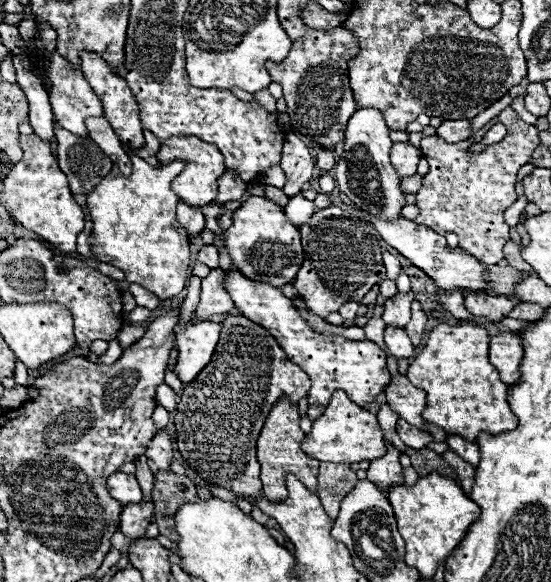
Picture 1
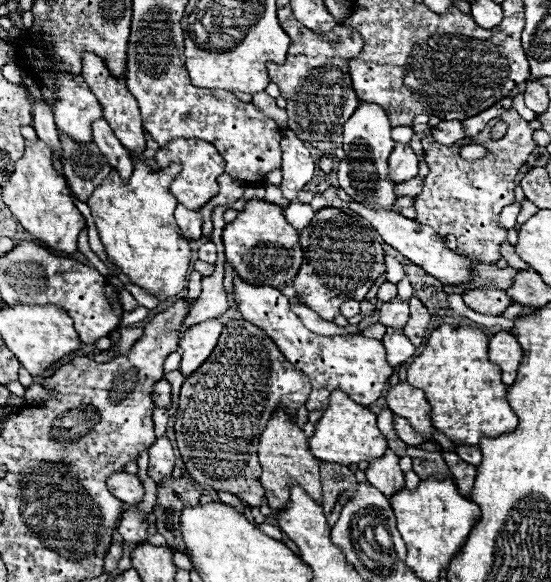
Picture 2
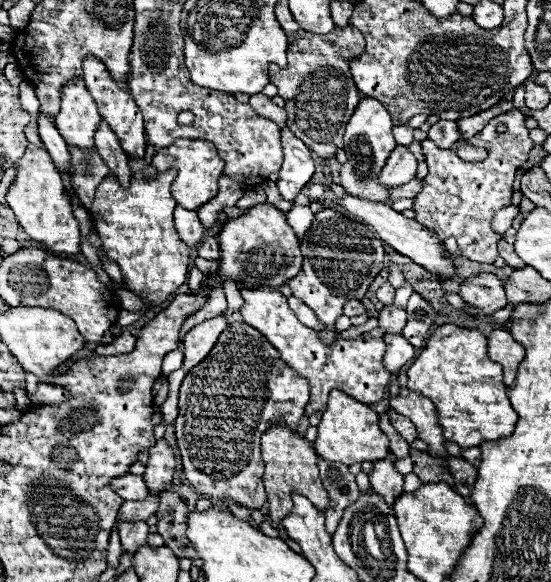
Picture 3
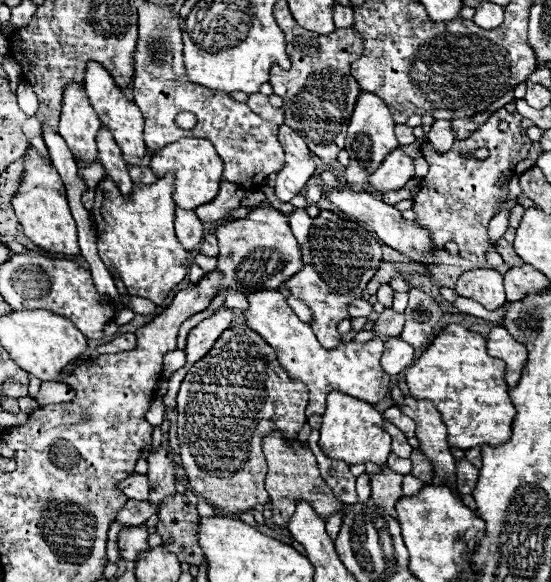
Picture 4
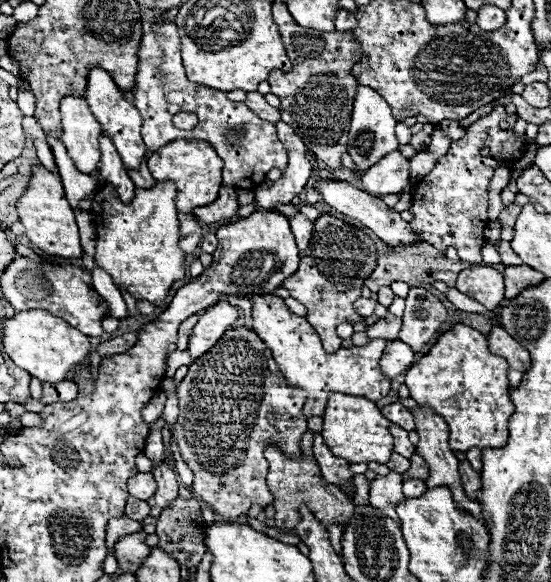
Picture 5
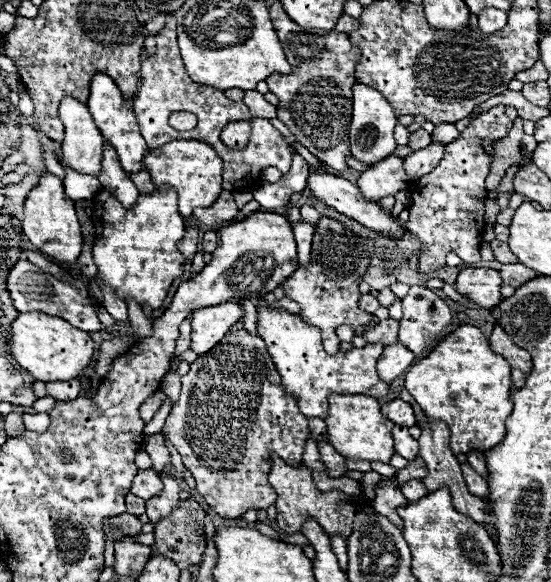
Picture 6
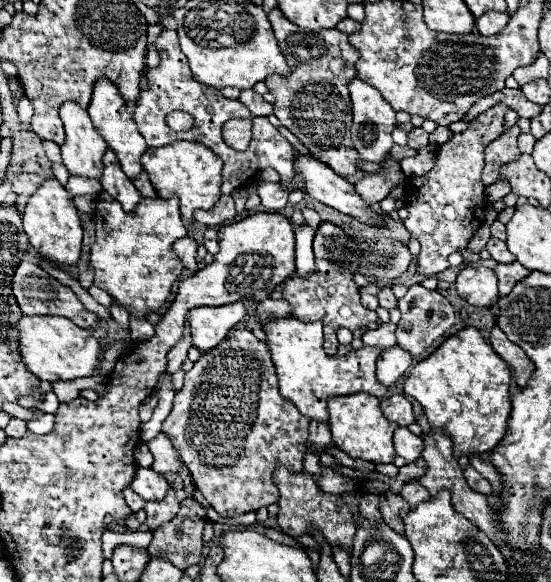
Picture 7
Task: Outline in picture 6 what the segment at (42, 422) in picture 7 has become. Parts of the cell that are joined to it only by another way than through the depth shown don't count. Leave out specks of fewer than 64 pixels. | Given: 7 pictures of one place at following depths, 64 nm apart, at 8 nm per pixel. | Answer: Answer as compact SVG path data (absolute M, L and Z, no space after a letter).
M38 412L38 414L26 414L24 416L24 426L32 432L40 432L44 434L48 428L50 428L50 416L44 414L44 412Z

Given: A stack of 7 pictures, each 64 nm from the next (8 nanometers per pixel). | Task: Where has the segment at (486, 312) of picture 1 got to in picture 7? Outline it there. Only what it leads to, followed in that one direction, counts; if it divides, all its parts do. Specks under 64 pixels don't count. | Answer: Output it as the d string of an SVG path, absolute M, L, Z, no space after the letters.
M466 266L456 278L456 292L472 306L492 306L498 300L498 278L490 268Z

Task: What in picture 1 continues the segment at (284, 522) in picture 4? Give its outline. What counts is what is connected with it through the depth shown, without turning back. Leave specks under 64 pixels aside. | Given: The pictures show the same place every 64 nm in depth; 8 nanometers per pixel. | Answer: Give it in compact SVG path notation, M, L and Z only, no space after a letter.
M286 398L280 400L272 410L270 410L270 416L260 432L260 438L258 438L258 462L262 464L262 484L264 484L264 496L272 502L282 502L286 496L288 496L288 490L286 490L286 474L294 474L310 492L316 494L316 488L318 488L318 460L306 456L300 446L304 442L304 432L300 430L298 426L300 422L300 416L298 416L298 410L296 410L296 404L290 404Z

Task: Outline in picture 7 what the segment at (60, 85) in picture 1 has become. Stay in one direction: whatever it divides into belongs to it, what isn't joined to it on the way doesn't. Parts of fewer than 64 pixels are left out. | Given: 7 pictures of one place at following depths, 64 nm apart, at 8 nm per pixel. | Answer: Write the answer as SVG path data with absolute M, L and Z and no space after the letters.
M64 102L60 118L66 128L66 142L62 144L64 166L72 176L100 180L104 170L100 160L108 146L96 134L88 112L74 102Z

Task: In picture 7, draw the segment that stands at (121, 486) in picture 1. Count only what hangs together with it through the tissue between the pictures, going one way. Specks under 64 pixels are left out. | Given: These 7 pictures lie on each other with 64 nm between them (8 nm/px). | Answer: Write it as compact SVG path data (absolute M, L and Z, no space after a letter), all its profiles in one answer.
M138 468L136 474L134 474L134 480L130 484L130 488L142 496L146 502L160 502L164 500L166 492L168 492L168 482L156 474L154 470L150 468Z

